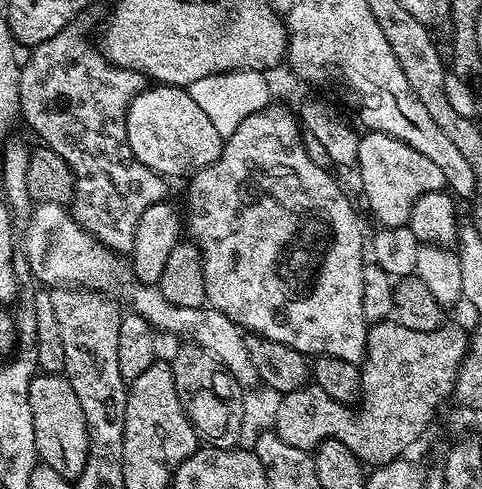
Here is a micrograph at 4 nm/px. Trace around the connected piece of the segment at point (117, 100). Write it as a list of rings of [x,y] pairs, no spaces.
[[[72,24],[57,36],[45,40],[34,47],[22,63],[19,72],[18,113],[23,113],[25,121],[31,125],[38,141],[49,147],[65,164],[69,164],[75,177],[75,192],[71,195],[69,211],[80,226],[101,245],[110,251],[123,252],[130,247],[135,235],[137,220],[145,213],[145,208],[164,201],[167,195],[168,179],[153,172],[133,152],[127,139],[127,108],[131,105],[132,95],[119,86],[120,67],[111,65],[98,49],[87,43],[83,30]]]

